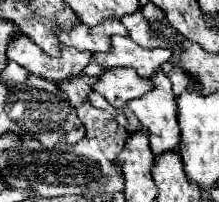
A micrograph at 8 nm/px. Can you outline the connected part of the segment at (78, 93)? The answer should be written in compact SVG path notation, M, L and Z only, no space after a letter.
M74 76L74 78L66 80L66 84L58 82L58 88L68 94L72 106L80 106L80 102L86 102L86 100L88 100L86 96L88 96L88 92L92 90L92 82L96 82L96 77L78 76L78 78L76 78L76 76Z

